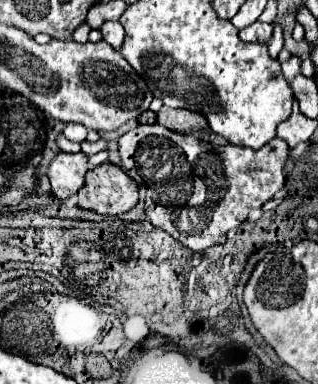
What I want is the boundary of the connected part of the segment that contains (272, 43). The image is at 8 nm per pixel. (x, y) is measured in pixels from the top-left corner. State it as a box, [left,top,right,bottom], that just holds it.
[267,22,283,60]

